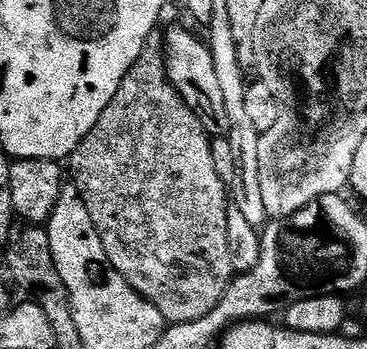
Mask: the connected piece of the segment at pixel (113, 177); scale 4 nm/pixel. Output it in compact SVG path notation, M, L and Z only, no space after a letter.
M157 35L149 36L146 40L146 49L136 58L136 62L124 74L112 102L100 114L96 126L76 146L76 150L68 157L68 172L72 177L72 183L78 190L84 206L88 206L88 214L92 214L92 222L100 234L100 242L104 242L104 250L108 254L108 262L118 273L131 284L141 296L160 314L164 314L167 325L179 324L180 322L196 322L196 318L204 318L204 314L210 314L224 298L224 290L228 290L230 281L234 279L236 273L232 266L232 254L228 250L228 232L226 214L226 205L228 203L228 184L216 174L216 162L212 162L212 150L210 141L212 136L208 133L205 124L199 120L198 116L192 109L186 105L184 98L174 89L172 82L166 73L166 58L164 55L163 45L160 43Z

